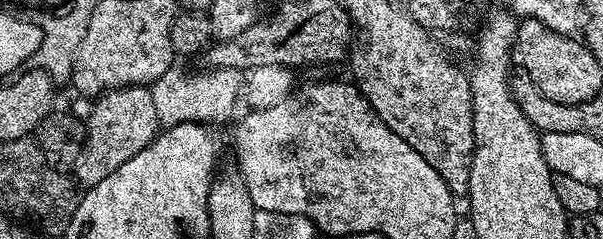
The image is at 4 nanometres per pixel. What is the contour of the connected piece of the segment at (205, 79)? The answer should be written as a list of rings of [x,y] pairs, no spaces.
[[[172,66],[150,88],[156,114],[163,125],[205,124],[214,126],[217,120],[226,120],[234,112],[234,103],[244,92],[244,76],[237,68],[210,68],[199,76]]]

